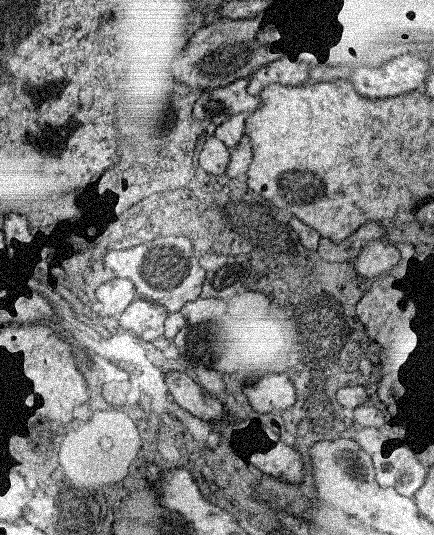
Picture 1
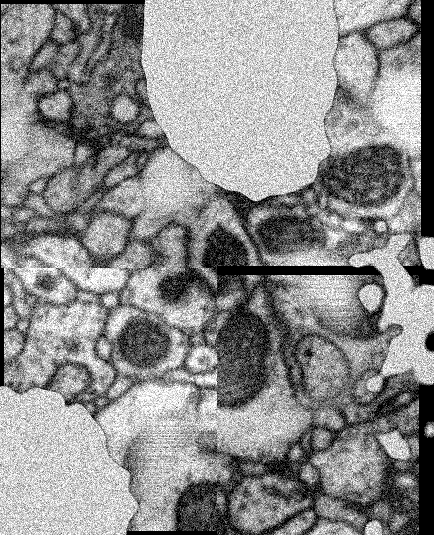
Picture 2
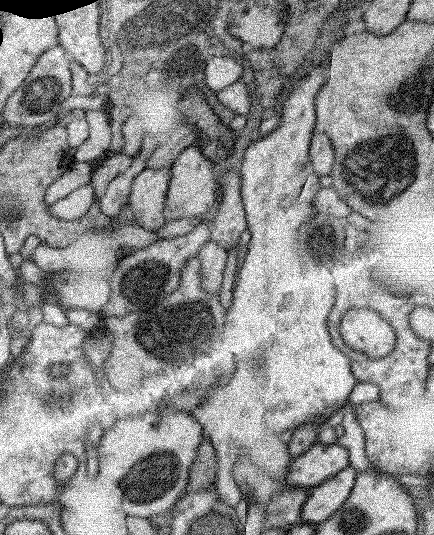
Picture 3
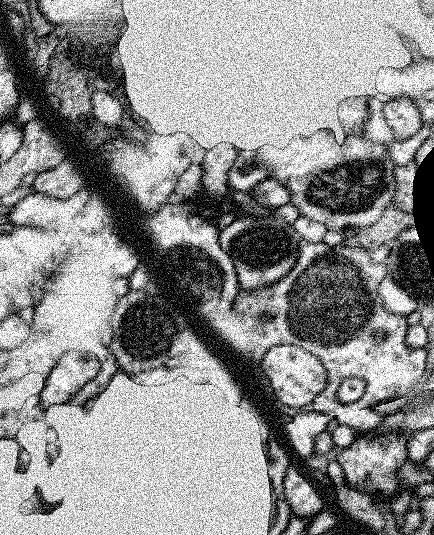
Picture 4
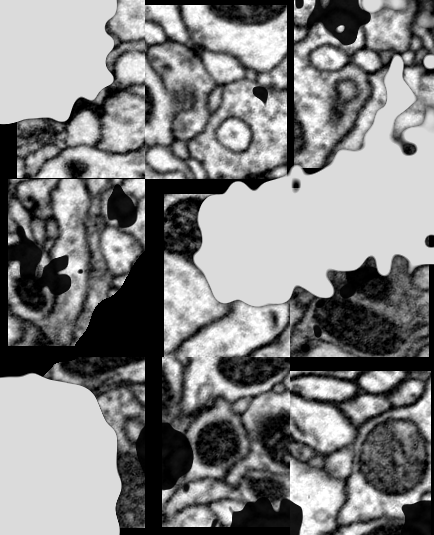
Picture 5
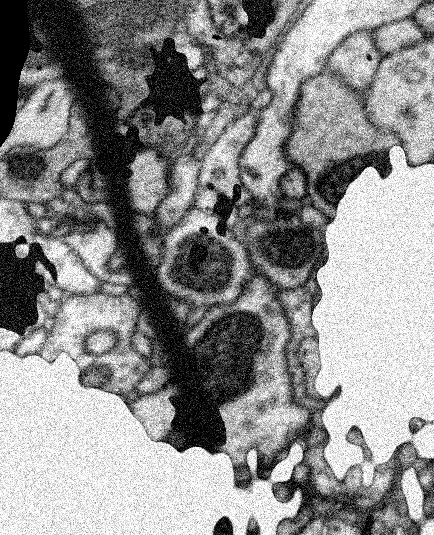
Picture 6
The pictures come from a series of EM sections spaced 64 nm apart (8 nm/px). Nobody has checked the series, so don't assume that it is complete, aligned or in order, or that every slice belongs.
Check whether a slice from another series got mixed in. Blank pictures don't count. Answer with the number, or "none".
1

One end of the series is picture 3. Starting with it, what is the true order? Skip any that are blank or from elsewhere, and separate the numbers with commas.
3, 5, 6, 2, 4

